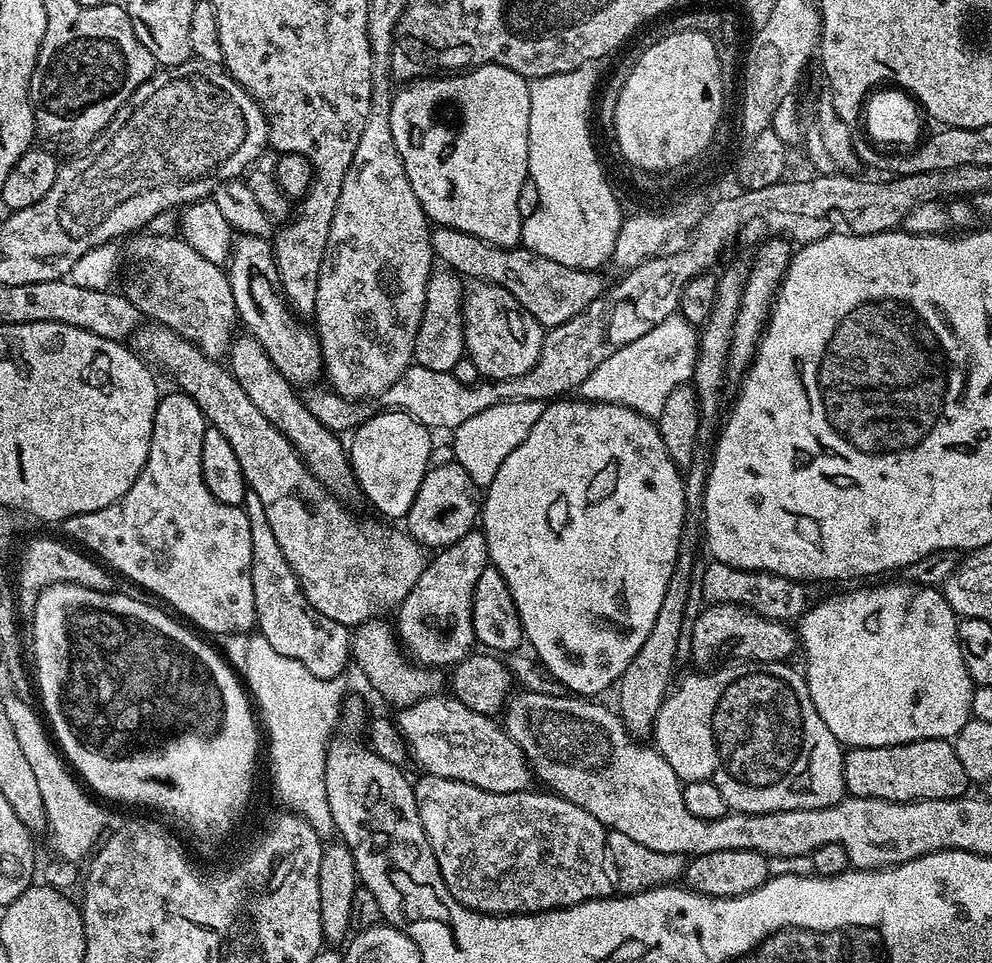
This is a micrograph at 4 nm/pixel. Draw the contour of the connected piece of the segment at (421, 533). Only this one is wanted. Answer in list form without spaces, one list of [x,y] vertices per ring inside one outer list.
[[[447,462],[429,467],[422,478],[422,486],[418,486],[418,494],[414,494],[414,506],[410,506],[406,517],[406,531],[420,545],[428,550],[439,550],[458,542],[466,533],[477,527],[482,496],[476,483],[455,462]]]

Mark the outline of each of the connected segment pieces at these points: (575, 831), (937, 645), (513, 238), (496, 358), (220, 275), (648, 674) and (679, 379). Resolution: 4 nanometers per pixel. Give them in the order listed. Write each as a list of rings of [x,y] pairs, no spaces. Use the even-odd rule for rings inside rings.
[[[421,775],[414,784],[414,798],[418,806],[418,818],[422,818],[422,830],[426,830],[426,838],[430,842],[430,850],[434,850],[434,858],[438,870],[442,874],[442,882],[446,882],[446,890],[462,906],[487,916],[529,916],[532,912],[545,912],[555,908],[569,908],[587,900],[607,898],[617,891],[618,870],[614,866],[614,858],[608,849],[609,829],[604,827],[594,814],[582,810],[582,806],[574,806],[566,798],[557,796],[547,790],[529,790],[514,794],[494,794],[490,790],[482,790],[478,786],[470,786],[466,782],[458,782],[450,778]]]
[[[880,584],[877,588],[860,588],[857,592],[848,592],[845,596],[832,596],[829,600],[821,599],[813,608],[808,609],[798,621],[798,644],[804,648],[804,664],[808,667],[806,679],[810,698],[822,714],[822,722],[826,722],[830,734],[838,738],[841,746],[848,748],[877,748],[878,746],[898,746],[919,740],[948,740],[966,726],[972,715],[972,690],[973,683],[966,670],[966,662],[962,662],[962,650],[958,642],[956,626],[958,617],[946,602],[943,591],[939,587],[927,588],[925,584]]]
[[[484,64],[480,68],[465,70],[459,74],[436,74],[431,78],[414,80],[403,85],[404,88],[395,93],[390,106],[390,130],[394,134],[394,146],[406,166],[406,178],[410,178],[410,186],[414,186],[414,194],[433,225],[441,228],[462,230],[466,234],[474,234],[474,238],[482,238],[487,244],[499,248],[515,248],[520,244],[520,231],[524,225],[518,212],[518,194],[522,184],[530,179],[528,175],[528,135],[530,134],[530,90],[529,81],[523,76],[514,74],[514,70],[506,70],[506,66]]]
[[[472,282],[463,293],[464,347],[484,380],[509,380],[526,374],[542,354],[545,329],[497,284]]]
[[[144,234],[133,235],[127,241],[128,249],[124,248],[122,252],[122,278],[124,274],[125,280],[122,291],[126,299],[134,302],[134,306],[138,306],[141,317],[164,324],[170,330],[182,334],[182,338],[197,345],[208,357],[223,359],[234,339],[234,326],[236,327],[238,322],[227,273],[219,265],[207,261],[183,238],[177,238],[175,235],[174,237],[140,235]]]
[[[678,562],[674,566],[674,571],[670,574],[670,580],[666,584],[661,609],[658,610],[658,615],[654,620],[654,627],[650,630],[650,635],[642,644],[641,649],[630,660],[629,666],[626,666],[616,686],[616,691],[619,692],[618,715],[634,738],[644,738],[644,735],[647,733],[649,735],[655,729],[658,710],[661,709],[664,697],[668,694],[672,684],[672,670],[678,652],[678,638],[682,634],[694,576],[693,566],[684,563]]]
[[[677,314],[666,318],[658,322],[654,330],[642,334],[642,338],[634,338],[634,342],[616,348],[614,354],[610,354],[610,358],[606,358],[606,362],[601,362],[586,377],[586,382],[580,384],[579,399],[590,400],[594,404],[621,404],[649,418],[660,416],[662,406],[666,406],[666,398],[670,398],[672,391],[675,388],[685,387],[691,381],[699,345],[697,329],[685,316]]]

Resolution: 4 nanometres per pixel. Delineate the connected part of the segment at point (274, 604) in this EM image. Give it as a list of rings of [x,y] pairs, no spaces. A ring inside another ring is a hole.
[[[251,490],[244,495],[243,510],[250,518],[250,550],[252,551],[252,581],[254,582],[254,606],[256,607],[256,623],[259,635],[266,638],[266,642],[270,642],[270,646],[274,646],[274,650],[278,650],[278,654],[286,654],[286,658],[294,658],[294,662],[302,662],[302,666],[306,666],[306,670],[310,670],[310,674],[314,674],[318,678],[334,678],[335,676],[344,676],[346,670],[344,667],[350,664],[350,632],[349,629],[343,628],[338,622],[334,622],[330,618],[326,618],[326,614],[318,614],[318,610],[314,610],[306,602],[304,591],[300,589],[298,578],[294,574],[294,570],[290,570],[290,566],[286,562],[286,557],[282,555],[282,549],[278,546],[277,540],[274,538],[273,532],[270,531],[270,522],[266,522],[266,509],[262,506],[262,502],[258,498],[258,494],[254,494]]]

